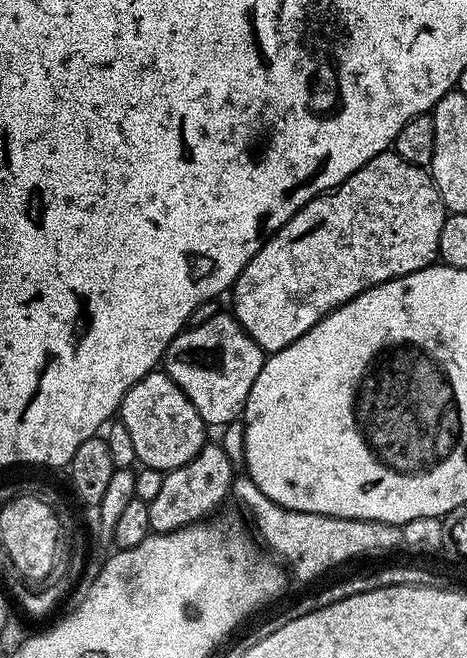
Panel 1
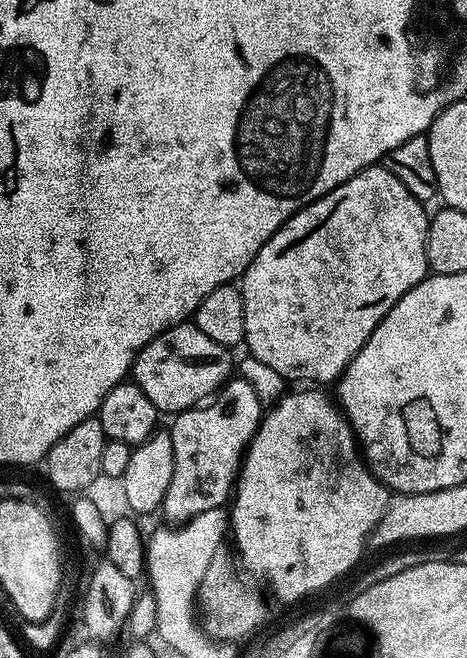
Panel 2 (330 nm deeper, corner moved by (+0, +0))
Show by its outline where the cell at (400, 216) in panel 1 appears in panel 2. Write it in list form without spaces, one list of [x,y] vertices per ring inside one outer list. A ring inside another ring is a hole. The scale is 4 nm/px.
[[[385,166],[363,168],[358,174],[354,174],[354,178],[342,182],[334,190],[330,190],[324,196],[317,198],[313,204],[307,204],[305,208],[299,208],[271,236],[266,242],[266,246],[262,246],[262,250],[258,250],[254,262],[250,262],[250,266],[244,271],[243,277],[239,281],[238,287],[246,310],[244,344],[248,348],[247,351],[251,356],[284,376],[285,381],[288,382],[292,382],[292,380],[317,380],[320,383],[317,385],[328,386],[324,384],[330,383],[329,385],[331,385],[333,382],[339,381],[345,370],[348,369],[348,363],[358,354],[358,350],[362,350],[362,346],[370,338],[370,334],[374,334],[374,330],[382,322],[382,318],[387,316],[391,308],[410,289],[421,284],[424,277],[429,275],[430,269],[426,258],[429,219],[429,209]]]

